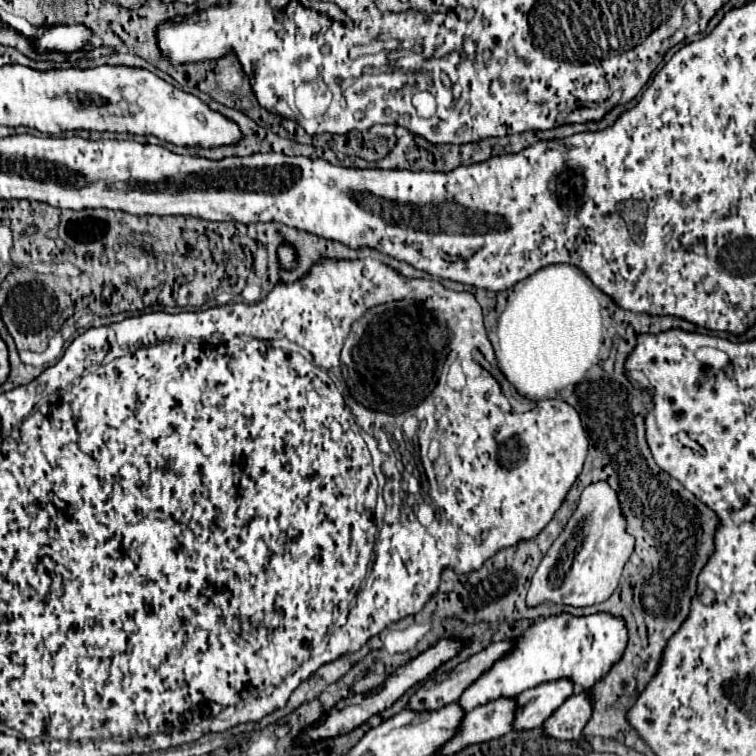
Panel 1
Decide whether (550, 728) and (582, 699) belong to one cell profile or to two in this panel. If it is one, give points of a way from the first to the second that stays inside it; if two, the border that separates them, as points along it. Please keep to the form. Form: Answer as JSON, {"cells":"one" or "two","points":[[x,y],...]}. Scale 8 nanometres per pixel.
{"cells":"one","points":[[566,715]]}

